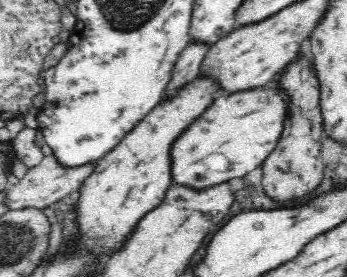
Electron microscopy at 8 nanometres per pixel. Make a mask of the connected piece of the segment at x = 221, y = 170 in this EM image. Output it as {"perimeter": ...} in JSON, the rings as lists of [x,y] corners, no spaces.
{"perimeter":[[[273,82],[269,86],[220,96],[204,112],[183,130],[171,146],[171,178],[176,186],[188,186],[192,190],[204,190],[218,186],[232,178],[244,178],[250,170],[261,166],[262,161],[275,149],[287,116],[287,98],[279,92]]]}

